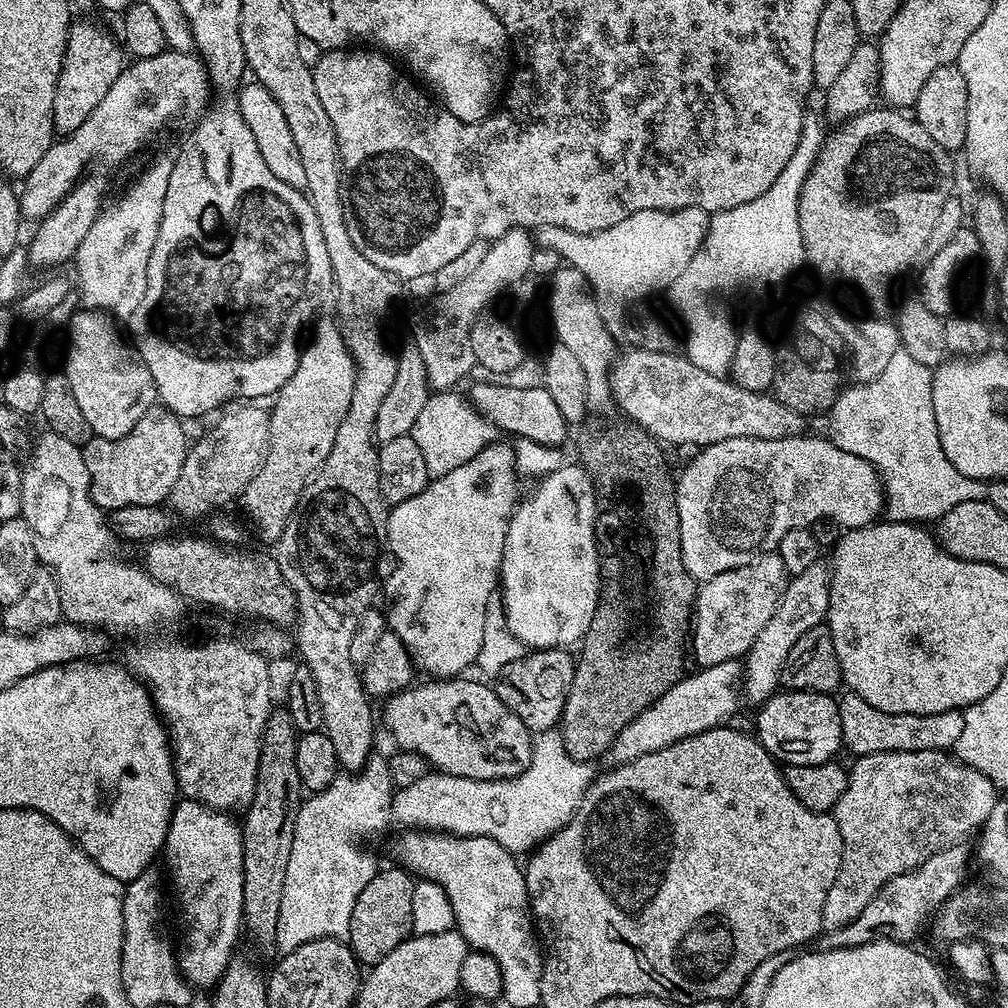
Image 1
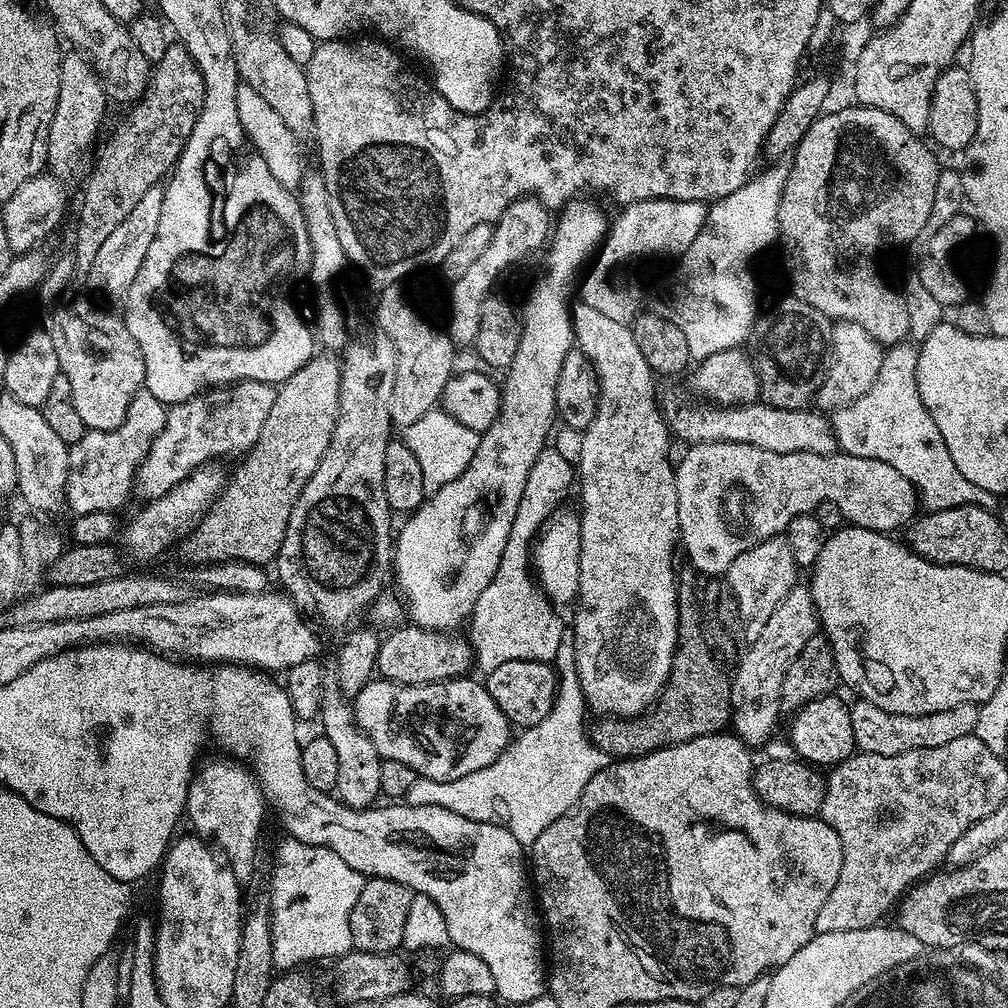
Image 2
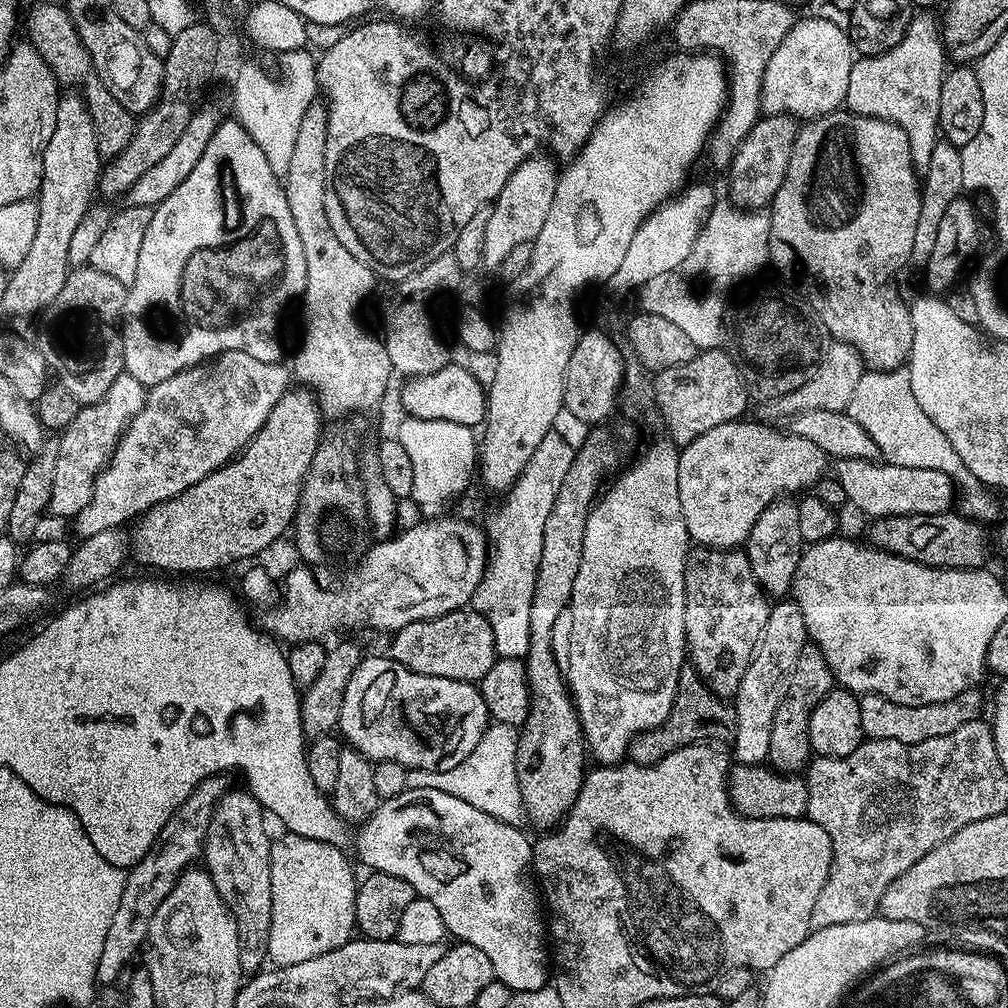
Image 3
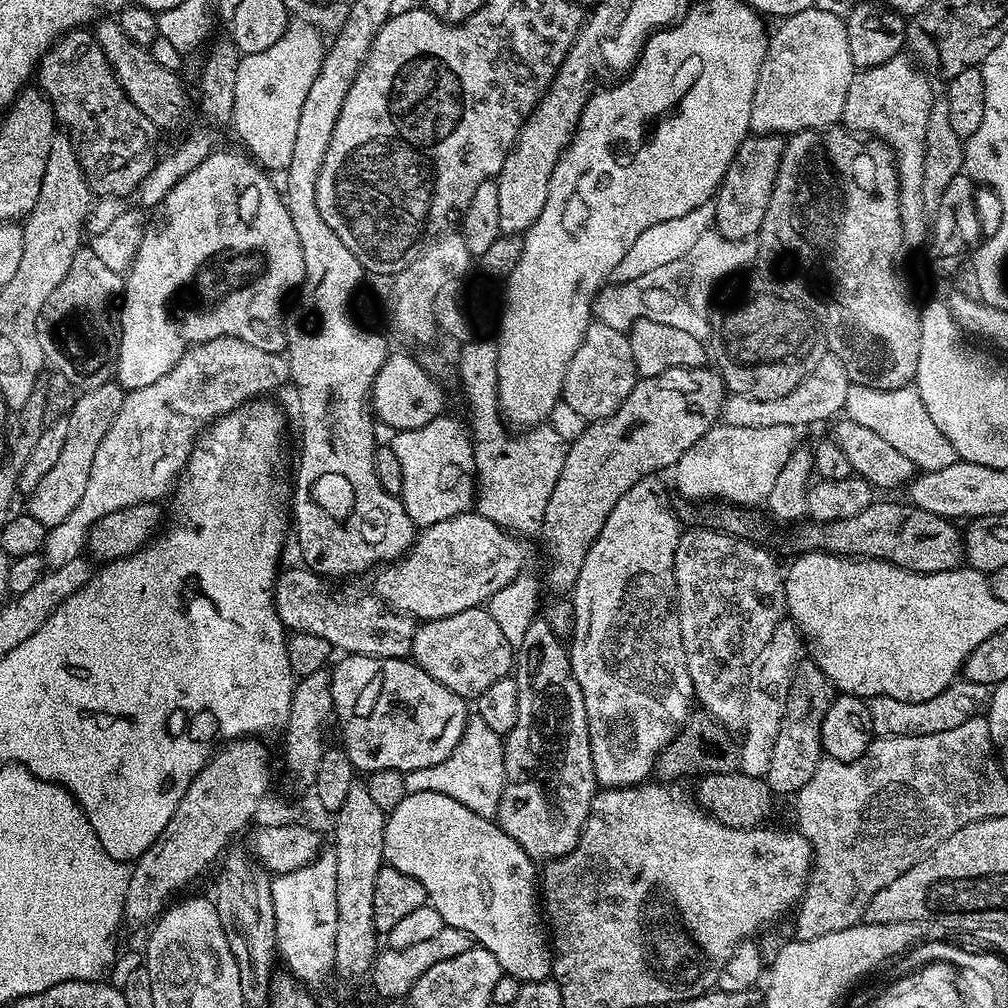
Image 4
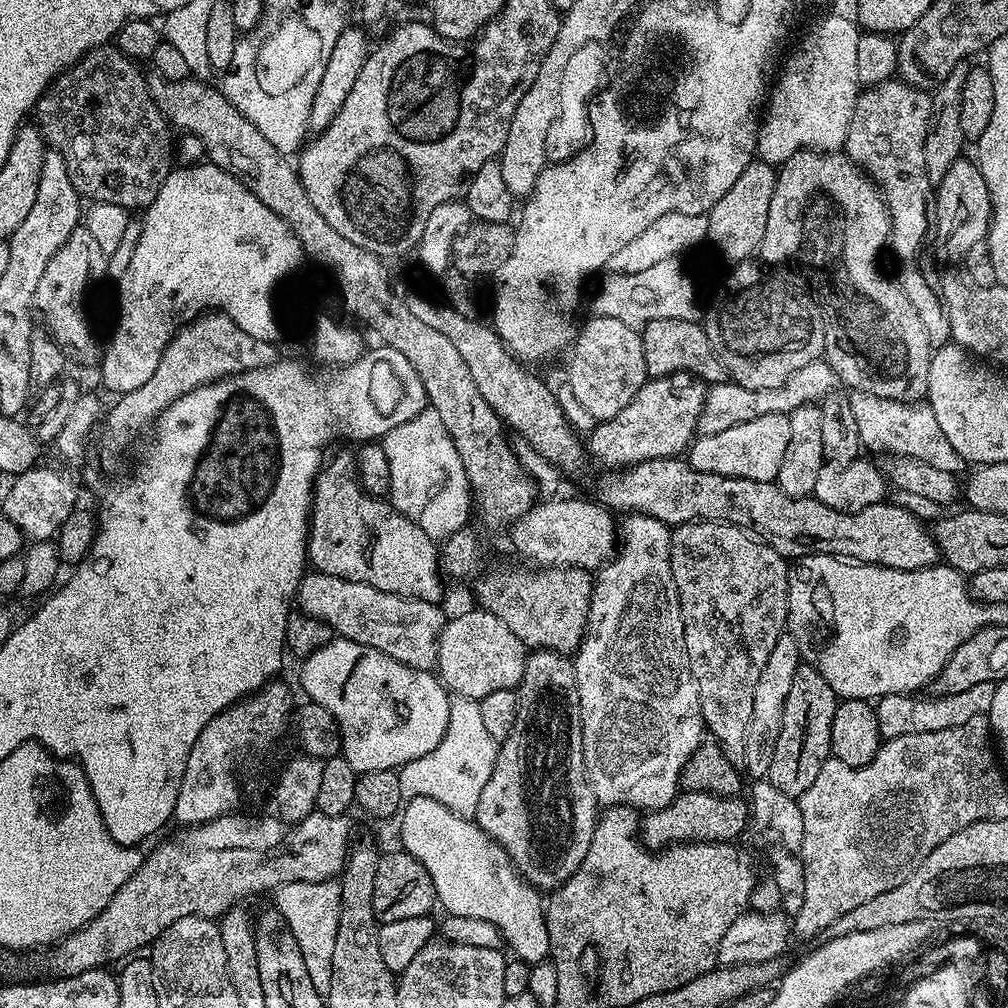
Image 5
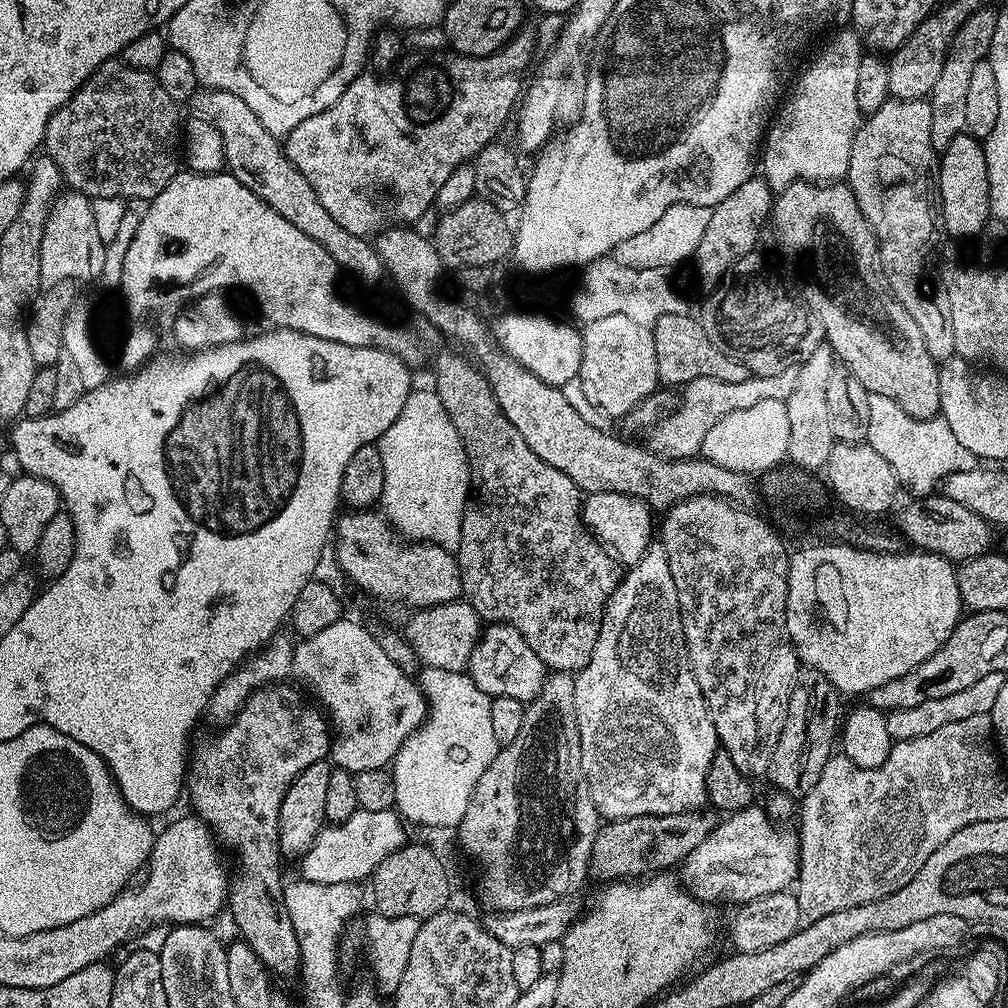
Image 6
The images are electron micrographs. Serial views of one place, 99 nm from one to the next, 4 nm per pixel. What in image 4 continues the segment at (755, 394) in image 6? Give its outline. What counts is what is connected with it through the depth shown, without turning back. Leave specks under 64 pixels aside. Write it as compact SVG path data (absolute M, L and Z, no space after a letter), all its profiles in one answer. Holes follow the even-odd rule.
M829 354L822 358L822 362L818 362L816 369L801 384L794 386L794 390L782 398L759 400L729 395L724 402L722 420L730 426L794 426L797 430L803 429L803 424L816 424L819 420L828 419L831 421L844 411L849 383L840 359Z

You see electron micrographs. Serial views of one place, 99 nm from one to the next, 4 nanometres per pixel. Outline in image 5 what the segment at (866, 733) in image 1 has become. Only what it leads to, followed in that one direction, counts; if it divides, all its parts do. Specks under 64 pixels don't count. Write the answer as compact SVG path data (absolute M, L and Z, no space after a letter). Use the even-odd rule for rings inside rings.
M978 682L978 686L970 686L970 690L961 690L958 694L946 694L945 696L935 694L882 696L874 704L878 718L878 730L884 740L893 740L902 738L902 734L930 734L930 730L950 730L950 726L966 726L970 718L988 715L995 693L995 683Z

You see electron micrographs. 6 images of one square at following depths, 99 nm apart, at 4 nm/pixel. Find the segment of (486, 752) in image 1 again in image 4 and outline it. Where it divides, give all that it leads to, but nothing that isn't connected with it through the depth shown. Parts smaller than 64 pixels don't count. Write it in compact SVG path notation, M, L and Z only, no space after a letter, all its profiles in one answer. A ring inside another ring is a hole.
M345 655L337 659L331 669L332 706L335 719L340 719L340 732L344 735L342 747L357 773L367 774L378 770L413 772L430 766L438 766L454 754L458 742L470 719L470 704L465 697L456 696L442 686L426 670L419 668L411 659L374 659L372 656Z

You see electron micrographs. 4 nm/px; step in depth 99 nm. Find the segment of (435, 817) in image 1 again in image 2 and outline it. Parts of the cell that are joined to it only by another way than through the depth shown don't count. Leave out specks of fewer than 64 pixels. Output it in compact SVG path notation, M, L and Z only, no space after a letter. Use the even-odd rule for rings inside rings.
M565 634L561 639L554 667L558 695L552 701L550 714L542 718L542 722L523 729L520 737L507 744L497 760L482 770L474 770L474 774L466 774L466 778L454 782L417 779L415 803L437 804L446 810L454 810L454 814L462 814L462 818L497 824L510 830L510 834L525 846L531 846L550 822L558 822L558 818L582 798L586 782L610 763L610 757L594 746L586 724L584 728L586 705L578 682L572 635Z

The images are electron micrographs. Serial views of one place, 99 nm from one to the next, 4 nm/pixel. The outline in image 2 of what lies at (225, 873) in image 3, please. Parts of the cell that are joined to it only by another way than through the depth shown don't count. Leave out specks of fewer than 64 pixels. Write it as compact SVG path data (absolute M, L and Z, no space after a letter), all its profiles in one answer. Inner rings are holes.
M226 759L201 763L193 771L188 787L186 820L197 828L193 829L201 837L214 841L236 879L247 882L256 872L256 851L260 848L260 823L264 820L266 801L255 771L248 766L243 768L239 759Z

